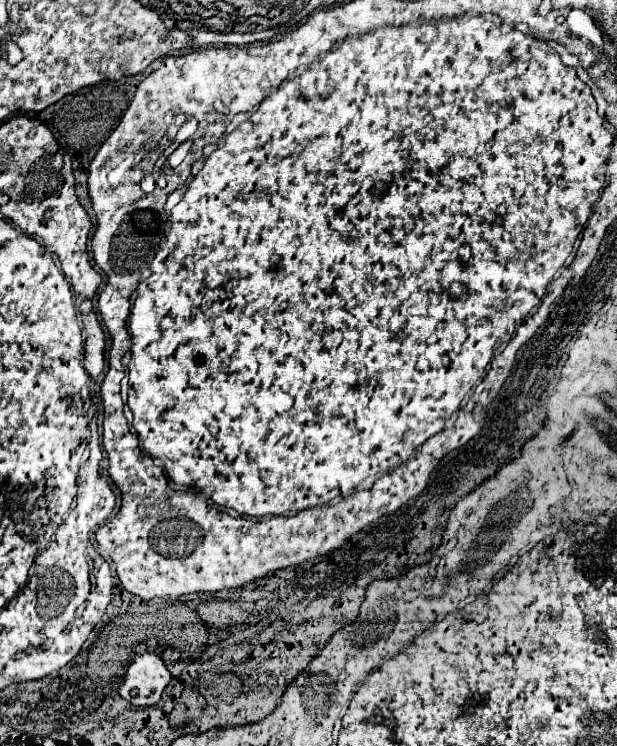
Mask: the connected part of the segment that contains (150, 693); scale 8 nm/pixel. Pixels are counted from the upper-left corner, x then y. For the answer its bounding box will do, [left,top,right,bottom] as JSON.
[119,652,171,706]

